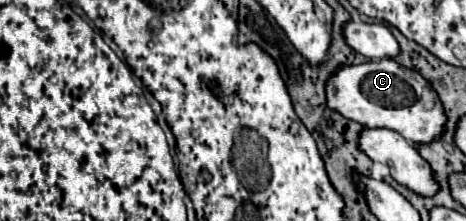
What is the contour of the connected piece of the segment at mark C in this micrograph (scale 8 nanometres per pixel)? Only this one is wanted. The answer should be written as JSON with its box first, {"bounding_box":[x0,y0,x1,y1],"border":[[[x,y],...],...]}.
{"bounding_box":[326,59,446,145],"border":[[[394,59],[368,61],[360,65],[342,67],[326,85],[330,107],[370,129],[390,129],[400,133],[406,141],[428,145],[440,139],[446,131],[446,111],[432,85],[414,69],[398,65]]]}

